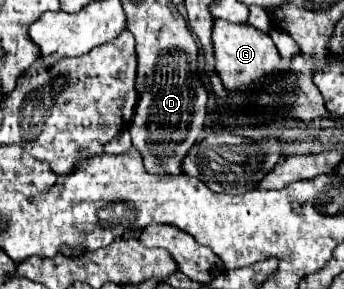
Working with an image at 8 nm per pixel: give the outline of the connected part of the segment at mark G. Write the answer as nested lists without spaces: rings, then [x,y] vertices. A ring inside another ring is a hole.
[[[213,19],[213,57],[215,73],[221,77],[225,89],[243,89],[245,85],[273,73],[281,57],[271,37],[249,23],[229,23],[225,19]]]

